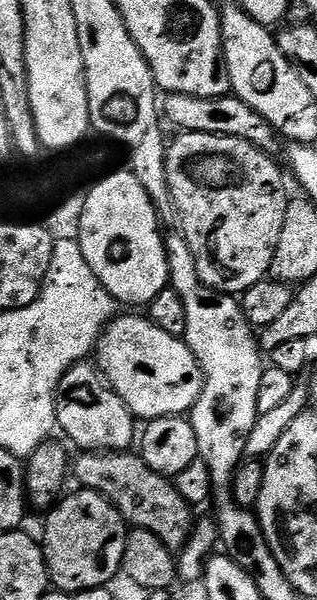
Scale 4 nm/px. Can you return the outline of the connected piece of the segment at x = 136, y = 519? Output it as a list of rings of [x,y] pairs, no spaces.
[[[82,452],[77,456],[72,462],[72,474],[85,489],[107,498],[131,527],[152,532],[172,551],[181,550],[194,528],[196,514],[171,479],[152,472],[134,452]]]

